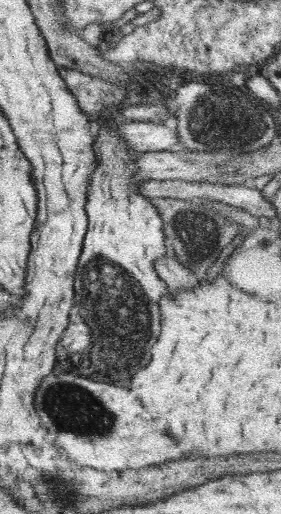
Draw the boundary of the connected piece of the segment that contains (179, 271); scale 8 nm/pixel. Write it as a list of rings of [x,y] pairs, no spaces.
[[[167,244],[166,255],[156,260],[155,267],[158,276],[166,282],[170,291],[188,290],[195,284],[196,275],[178,262],[176,252],[172,251],[170,244]]]

